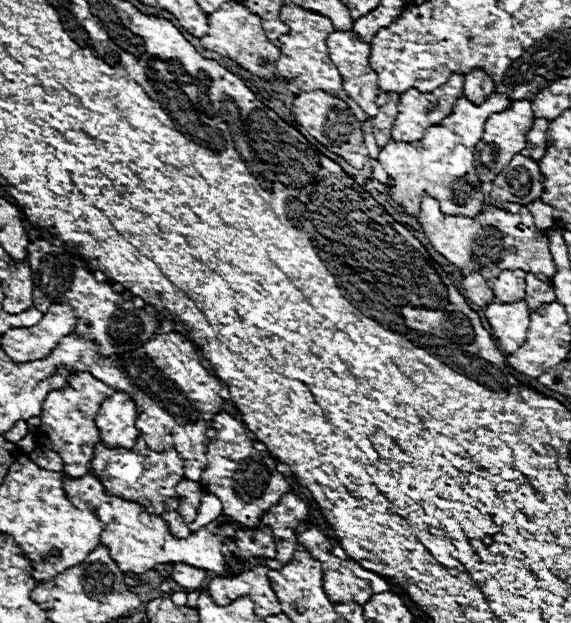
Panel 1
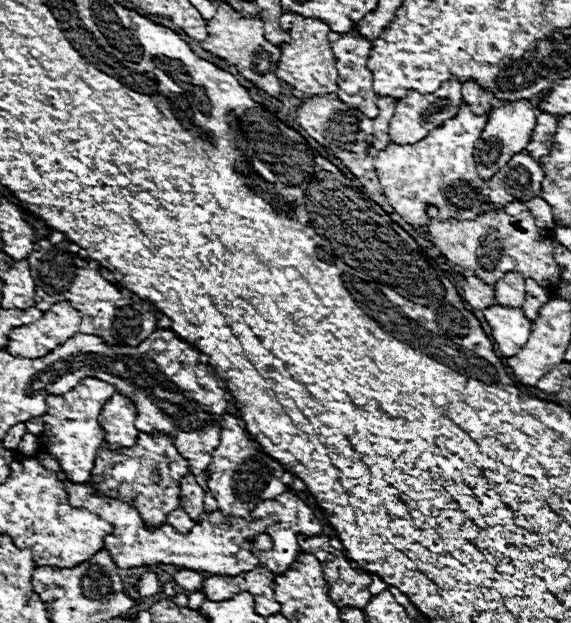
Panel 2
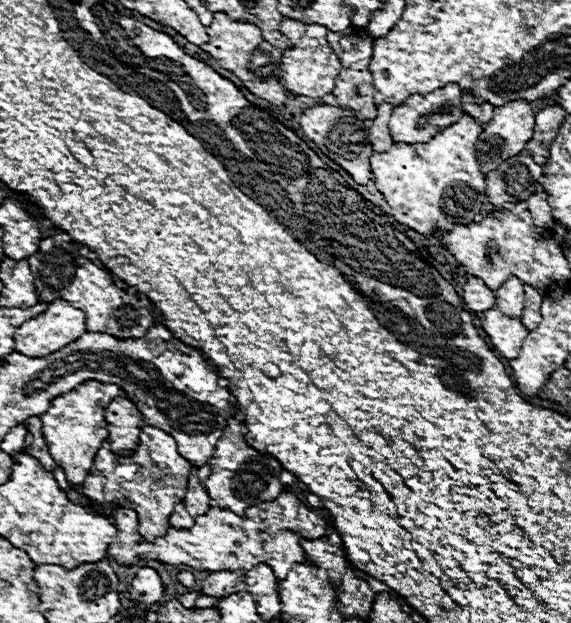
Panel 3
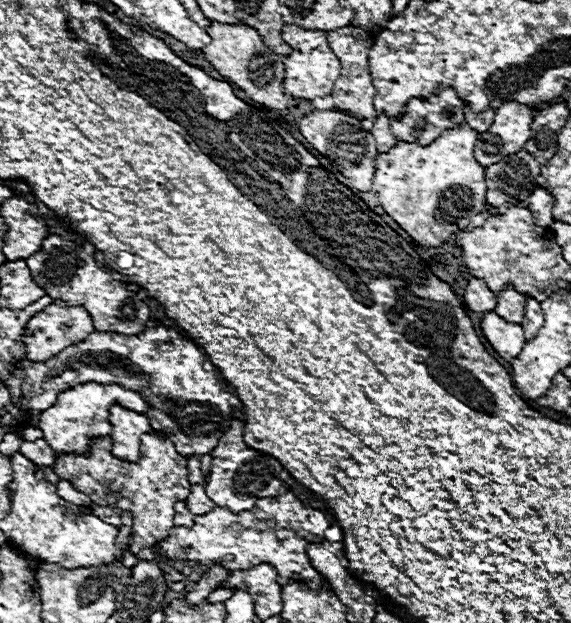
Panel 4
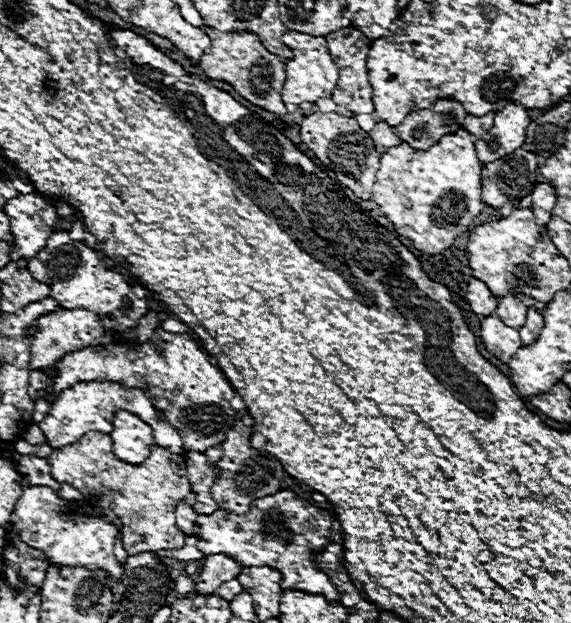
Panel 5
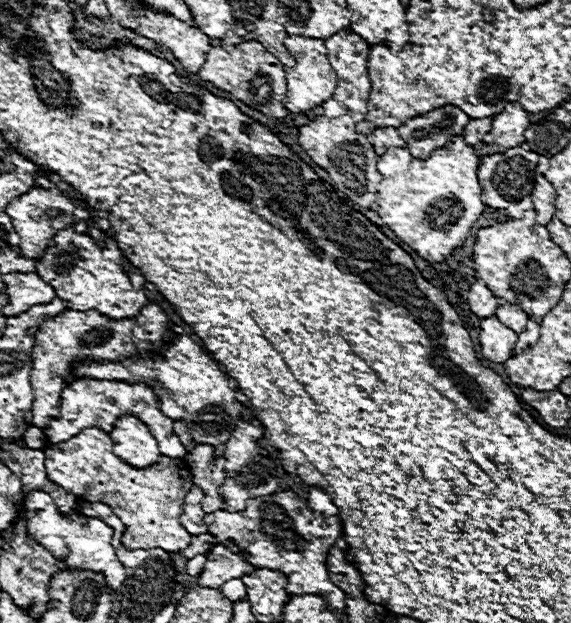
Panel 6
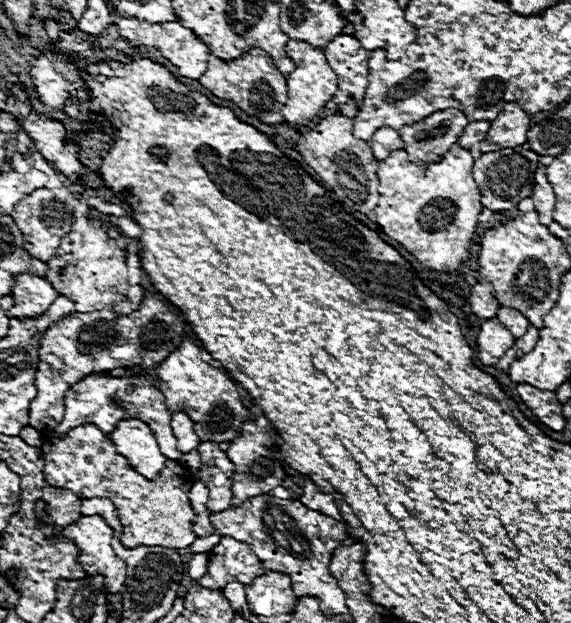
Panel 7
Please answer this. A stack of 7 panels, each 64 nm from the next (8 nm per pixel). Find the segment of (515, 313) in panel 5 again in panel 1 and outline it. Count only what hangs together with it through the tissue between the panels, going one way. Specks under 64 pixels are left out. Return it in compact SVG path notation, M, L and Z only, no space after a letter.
M502 270L498 278L490 280L490 286L496 294L498 302L516 302L524 298L524 272L522 270Z

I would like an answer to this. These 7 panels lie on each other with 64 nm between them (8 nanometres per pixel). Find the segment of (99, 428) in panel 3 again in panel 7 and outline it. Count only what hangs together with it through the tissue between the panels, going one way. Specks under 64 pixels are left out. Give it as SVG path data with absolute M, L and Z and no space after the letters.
M90 374L84 380L76 382L64 394L64 418L54 428L54 434L58 438L62 438L72 428L82 426L82 424L94 424L100 430L104 430L106 434L110 434L116 428L116 422L120 422L124 418L140 418L142 422L146 422L150 426L150 430L156 434L156 440L160 442L160 450L166 458L178 460L182 456L182 452L178 450L176 436L170 428L172 414L166 408L164 396L154 386L150 386L150 382L144 378L108 378L108 376L100 376L100 374Z

